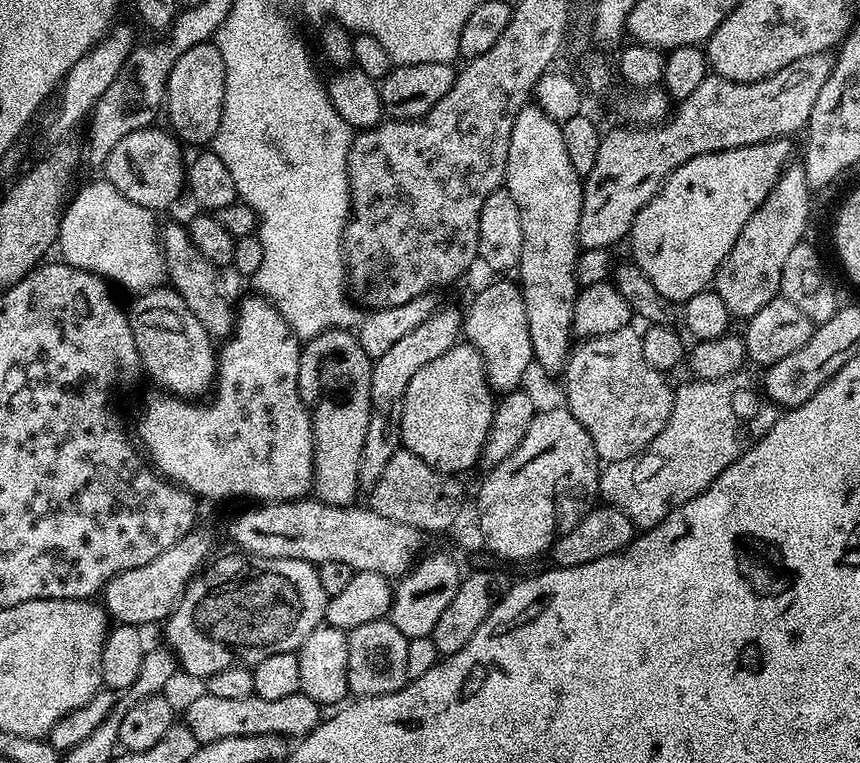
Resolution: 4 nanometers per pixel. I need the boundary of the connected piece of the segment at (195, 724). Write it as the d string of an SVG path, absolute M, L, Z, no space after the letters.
M303 692L290 694L290 698L278 698L274 702L266 702L266 698L258 698L254 694L246 698L214 698L207 694L199 694L182 712L183 723L196 736L200 744L218 742L222 738L238 738L239 736L265 736L274 734L285 738L303 738L320 725L322 719L321 705L315 704Z

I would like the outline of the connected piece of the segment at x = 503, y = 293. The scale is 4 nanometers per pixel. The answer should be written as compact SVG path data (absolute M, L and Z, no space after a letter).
M496 278L493 284L488 284L472 300L468 312L464 316L462 336L469 344L473 344L484 363L484 369L488 375L488 384L492 387L493 393L503 394L514 392L521 387L524 375L528 367L533 367L532 347L530 346L530 326L526 326L526 306L520 293L519 283L508 281L508 278Z

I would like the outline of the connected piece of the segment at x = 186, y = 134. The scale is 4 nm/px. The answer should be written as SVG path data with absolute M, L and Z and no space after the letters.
M215 43L195 44L174 62L168 79L168 94L166 97L166 113L171 131L177 140L188 144L200 144L196 146L208 146L218 134L218 126L222 122L222 110L226 98L226 62L222 62L222 54L216 48Z

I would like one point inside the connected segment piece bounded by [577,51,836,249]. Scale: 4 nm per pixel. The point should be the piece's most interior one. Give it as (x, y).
(633, 162)

